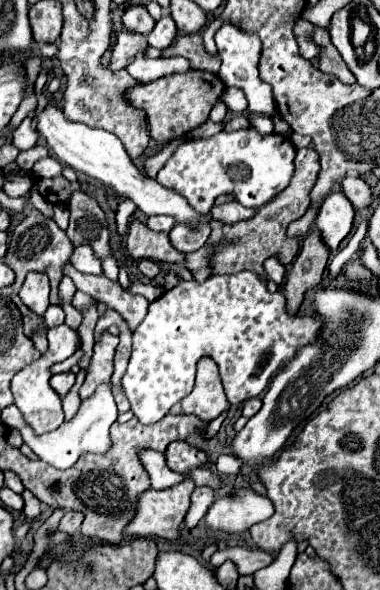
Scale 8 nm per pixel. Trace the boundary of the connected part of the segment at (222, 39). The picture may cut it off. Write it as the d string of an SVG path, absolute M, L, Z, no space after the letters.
M224 24L218 32L216 32L216 46L218 46L218 54L222 58L222 68L220 68L220 78L226 86L236 86L246 94L248 100L248 110L250 112L258 112L258 114L266 114L266 116L274 116L276 114L276 102L272 98L272 88L260 80L258 76L258 60L262 54L262 42L254 32L246 32L240 30L234 24Z

